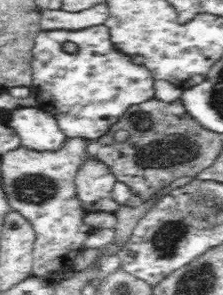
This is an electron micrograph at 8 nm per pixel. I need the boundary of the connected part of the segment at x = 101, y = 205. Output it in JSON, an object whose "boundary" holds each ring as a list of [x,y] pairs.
{"boundary":[[[90,158],[77,174],[75,191],[85,211],[106,211],[115,215],[121,205],[111,197],[116,179],[111,176],[106,165]]]}

